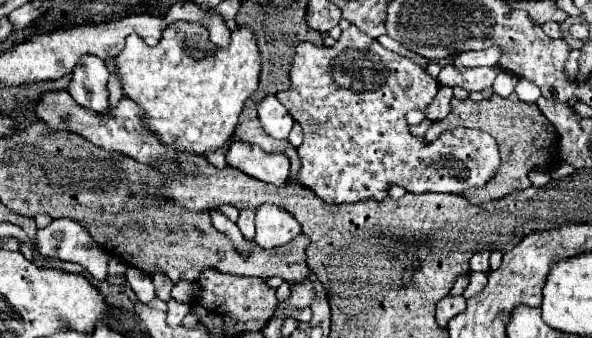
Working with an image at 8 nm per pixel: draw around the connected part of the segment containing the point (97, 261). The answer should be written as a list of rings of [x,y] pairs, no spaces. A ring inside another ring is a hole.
[[[69,218],[53,220],[47,228],[37,230],[37,248],[43,256],[77,262],[97,280],[107,278],[109,252],[99,250],[87,228]]]

